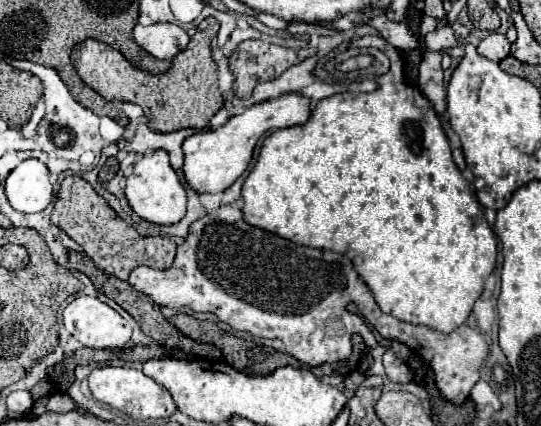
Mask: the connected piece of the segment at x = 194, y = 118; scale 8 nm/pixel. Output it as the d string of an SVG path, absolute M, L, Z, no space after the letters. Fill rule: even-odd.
M204 18L188 46L178 52L172 66L164 74L150 74L132 66L118 50L98 40L84 40L72 48L72 64L80 78L106 100L134 102L144 108L148 128L154 132L174 132L182 128L208 128L210 118L224 106L218 90L218 66L210 54L210 40L218 34L218 22Z

